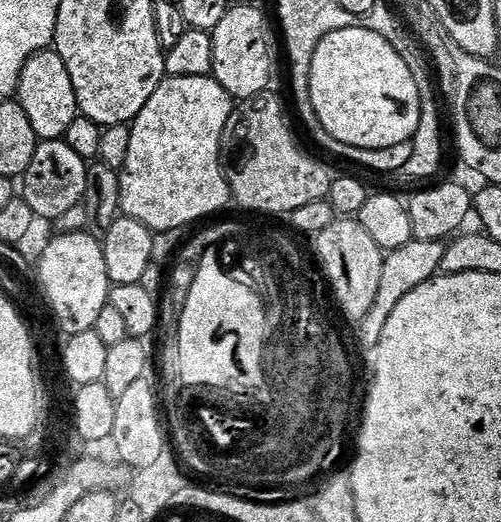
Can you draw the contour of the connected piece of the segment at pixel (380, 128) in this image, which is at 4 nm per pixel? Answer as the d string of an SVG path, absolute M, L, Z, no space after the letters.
M366 28L335 30L317 43L309 65L309 93L313 113L319 118L323 130L327 130L331 138L343 142L347 150L387 150L387 146L399 146L412 141L420 122L419 88L407 62L399 58L399 50L395 50L395 46L387 42L387 38Z

